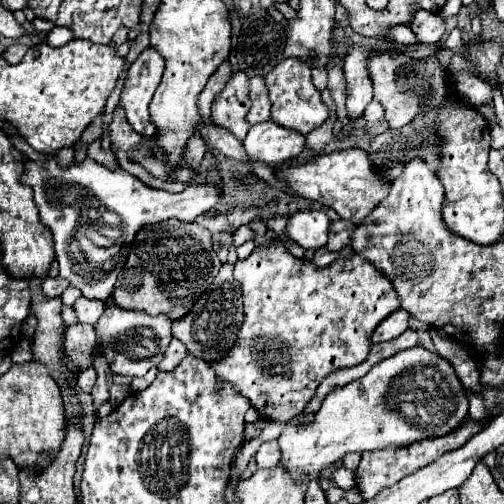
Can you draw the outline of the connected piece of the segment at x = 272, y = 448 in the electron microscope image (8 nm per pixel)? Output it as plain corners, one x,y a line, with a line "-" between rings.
269,441
263,443
255,455
257,465
277,465
281,461
281,449
277,441

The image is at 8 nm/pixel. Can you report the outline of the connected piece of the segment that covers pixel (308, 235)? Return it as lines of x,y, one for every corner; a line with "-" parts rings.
297,211
289,217
287,229
283,235
269,231
271,239
287,237
301,245
303,249
319,249
325,247
329,233
329,217
323,211

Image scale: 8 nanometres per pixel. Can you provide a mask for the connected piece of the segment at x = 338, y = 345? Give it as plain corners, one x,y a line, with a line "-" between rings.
281,243
275,247
257,245
247,259
235,263
233,277
241,283
245,319
235,349
231,349
223,361
209,365
213,367
217,381
231,383
239,395
251,401
259,415
279,423
287,423
303,413
305,405
313,399
315,389
329,373
363,363
371,349
373,329
401,307
395,289
391,289
391,281
359,255
343,257
317,269
311,261
293,257

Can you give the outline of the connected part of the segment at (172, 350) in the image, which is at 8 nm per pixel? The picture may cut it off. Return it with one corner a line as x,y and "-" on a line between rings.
173,339
173,341
169,343
169,347
167,347
167,353
165,353
163,361
157,365
157,369
159,369
159,371
173,371
185,355
187,355
187,349
183,347
183,343
177,341
177,339

